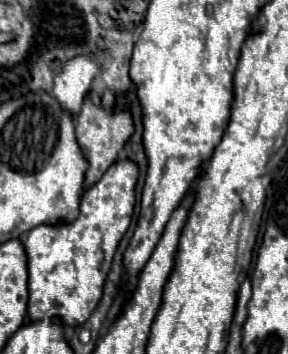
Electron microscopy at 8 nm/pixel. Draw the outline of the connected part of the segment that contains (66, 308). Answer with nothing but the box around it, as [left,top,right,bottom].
[25,159,139,325]

